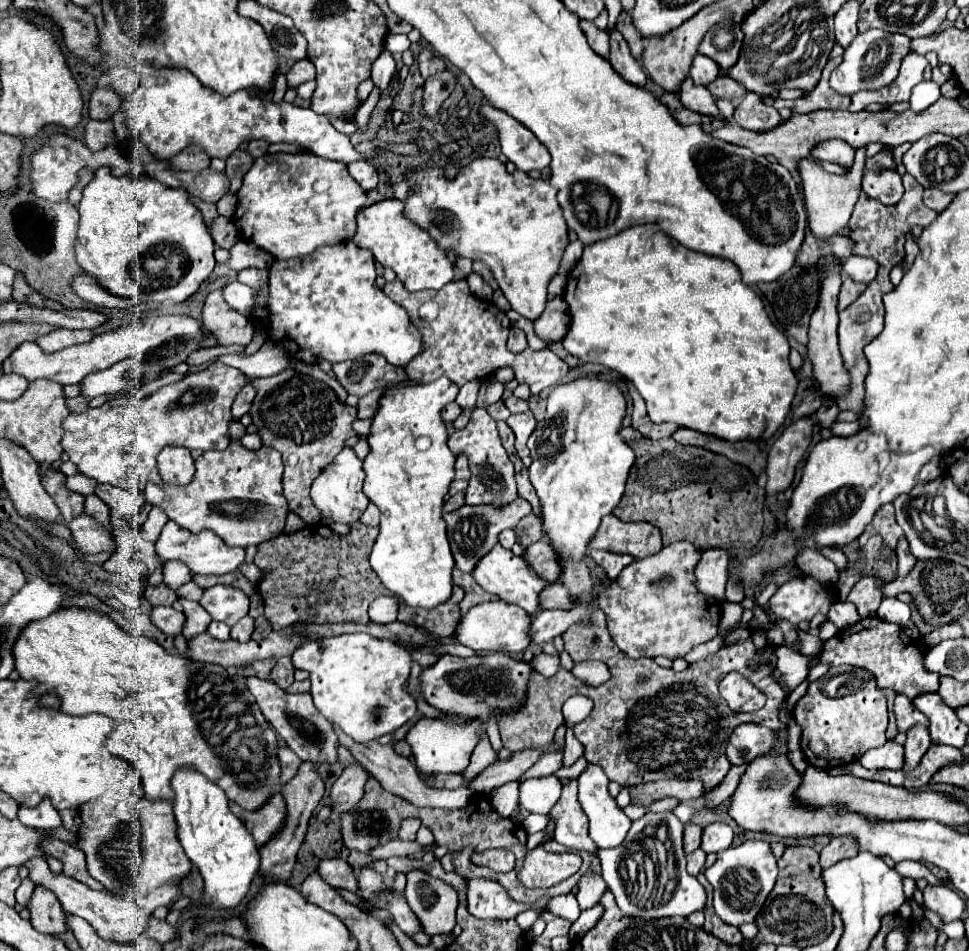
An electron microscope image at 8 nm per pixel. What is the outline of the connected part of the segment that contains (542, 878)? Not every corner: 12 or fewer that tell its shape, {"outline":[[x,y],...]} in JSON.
{"outline":[[578,853],[526,855],[518,879],[552,887],[580,869]]}

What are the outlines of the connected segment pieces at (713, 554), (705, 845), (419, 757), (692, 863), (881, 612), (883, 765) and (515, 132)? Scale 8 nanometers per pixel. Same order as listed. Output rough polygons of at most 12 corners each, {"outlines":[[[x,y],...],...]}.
{"outlines":[[[708,549],[696,565],[704,595],[726,599],[728,561],[724,549]],[[710,823],[702,833],[702,849],[720,853],[732,843],[726,823]],[[420,719],[406,741],[424,773],[462,773],[480,721]],[[696,849],[688,855],[688,873],[704,873],[706,853]],[[882,599],[876,613],[882,621],[906,625],[910,607],[898,599]],[[886,741],[860,757],[866,769],[902,769],[904,745]],[[490,105],[484,121],[500,133],[502,153],[518,171],[542,171],[548,149],[530,129]]]}

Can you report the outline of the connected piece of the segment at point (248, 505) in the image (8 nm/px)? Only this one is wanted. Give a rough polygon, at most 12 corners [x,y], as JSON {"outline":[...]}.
{"outline":[[276,449],[196,459],[188,487],[144,501],[192,533],[260,545],[286,523]]}

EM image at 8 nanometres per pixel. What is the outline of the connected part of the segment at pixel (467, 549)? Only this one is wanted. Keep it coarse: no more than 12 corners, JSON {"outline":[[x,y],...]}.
{"outline":[[464,505],[444,513],[456,567],[472,573],[532,507]]}

